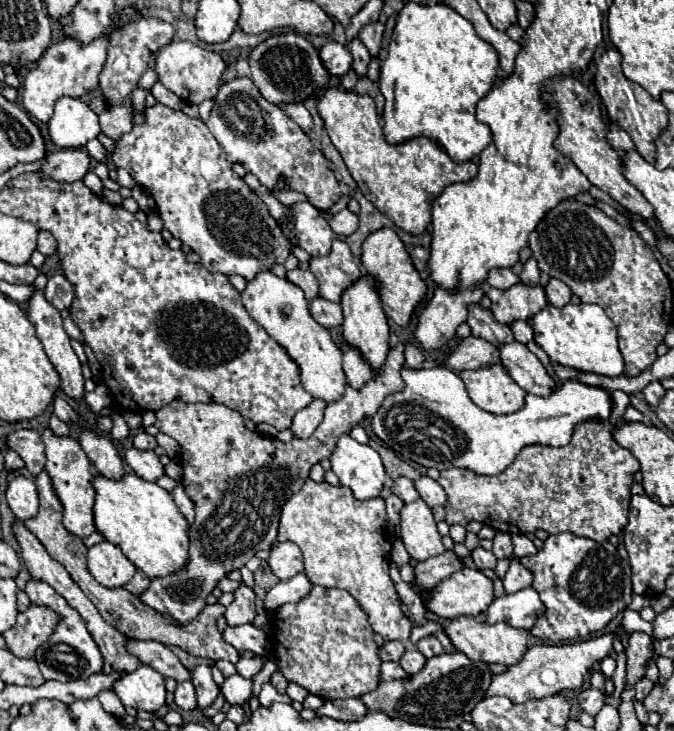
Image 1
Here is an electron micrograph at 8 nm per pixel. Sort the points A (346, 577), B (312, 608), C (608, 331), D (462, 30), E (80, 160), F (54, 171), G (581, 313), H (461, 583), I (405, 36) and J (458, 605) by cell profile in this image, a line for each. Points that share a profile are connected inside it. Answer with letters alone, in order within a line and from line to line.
A
B
C G
D I
E F
H J

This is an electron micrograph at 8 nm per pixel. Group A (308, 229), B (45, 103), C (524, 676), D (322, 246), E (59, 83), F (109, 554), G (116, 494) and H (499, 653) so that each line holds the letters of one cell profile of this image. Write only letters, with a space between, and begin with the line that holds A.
A D
B E
C
F
G
H

